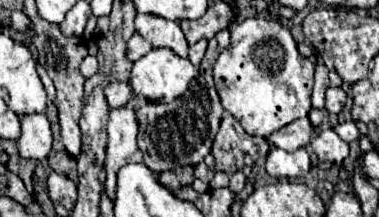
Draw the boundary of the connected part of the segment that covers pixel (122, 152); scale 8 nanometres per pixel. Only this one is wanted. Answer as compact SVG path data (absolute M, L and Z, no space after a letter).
M129 105L109 111L109 145L107 145L107 181L105 193L115 199L115 175L127 163L143 163L143 153L137 147L137 119Z

